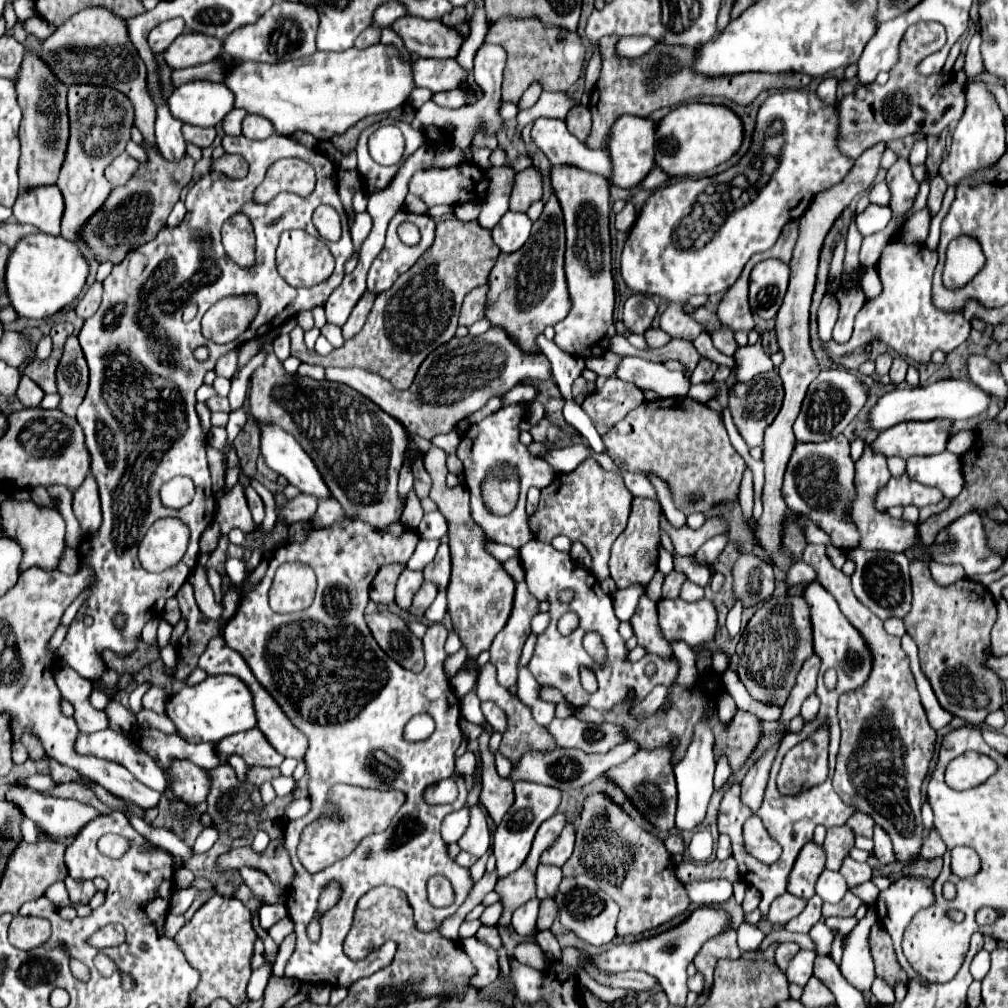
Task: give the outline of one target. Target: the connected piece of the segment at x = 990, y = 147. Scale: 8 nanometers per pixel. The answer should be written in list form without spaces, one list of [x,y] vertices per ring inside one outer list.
[[[969,83],[965,87],[965,95],[967,95],[967,109],[953,133],[951,157],[947,155],[939,167],[939,175],[949,185],[957,185],[963,177],[969,177],[979,169],[993,169],[1007,151],[1005,115],[999,109],[995,97],[985,89],[985,83]]]

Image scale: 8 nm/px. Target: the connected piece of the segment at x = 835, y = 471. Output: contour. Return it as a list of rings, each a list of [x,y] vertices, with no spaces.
[[[837,435],[837,439],[833,437],[825,443],[795,443],[781,489],[787,507],[809,517],[841,549],[857,547],[859,541],[859,533],[855,533],[855,525],[851,523],[847,513],[855,497],[853,475],[855,465],[849,457],[849,441],[843,435]]]

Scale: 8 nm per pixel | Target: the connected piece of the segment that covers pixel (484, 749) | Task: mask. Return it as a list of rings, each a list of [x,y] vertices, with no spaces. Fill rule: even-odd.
[[[489,723],[483,725],[483,733],[479,737],[479,749],[481,749],[481,761],[483,761],[483,791],[481,791],[481,803],[489,811],[495,823],[501,823],[503,815],[513,805],[513,783],[509,779],[503,779],[495,771],[493,755],[489,751],[489,735],[493,729]]]

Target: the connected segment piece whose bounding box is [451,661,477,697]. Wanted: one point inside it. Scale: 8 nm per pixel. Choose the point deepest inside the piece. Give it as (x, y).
(466, 681)

